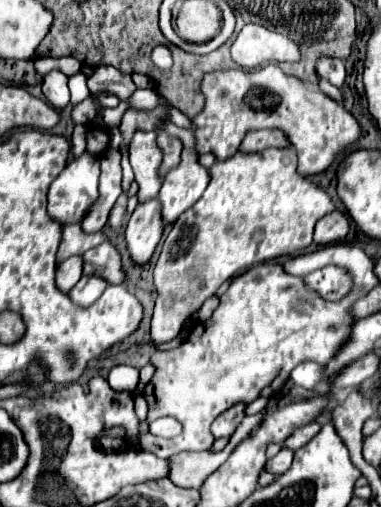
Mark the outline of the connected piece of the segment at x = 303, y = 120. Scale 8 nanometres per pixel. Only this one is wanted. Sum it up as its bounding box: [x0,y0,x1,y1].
[192,63,360,175]

